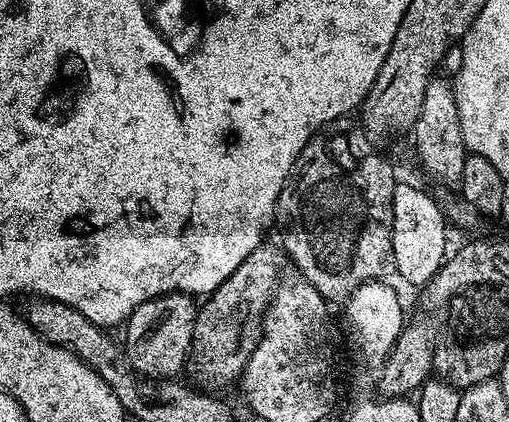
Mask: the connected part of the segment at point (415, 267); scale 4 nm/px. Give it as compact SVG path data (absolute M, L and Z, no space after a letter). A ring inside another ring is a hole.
M396 182L393 193L393 229L391 230L391 258L393 267L407 283L416 289L431 282L439 268L448 258L447 231L449 224L442 206L435 204L431 195L426 195L419 187L411 183Z

